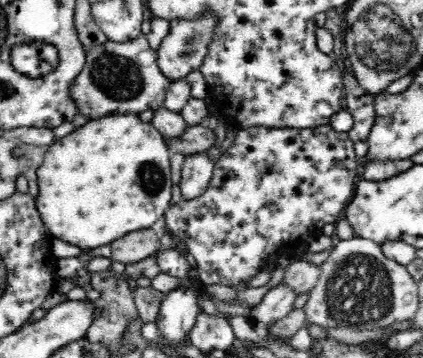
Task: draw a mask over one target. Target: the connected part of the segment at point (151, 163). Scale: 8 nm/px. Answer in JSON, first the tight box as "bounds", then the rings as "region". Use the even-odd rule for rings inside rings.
{"bounds":[34,114,173,251],"region":[[[115,114],[97,120],[89,119],[83,126],[76,127],[74,131],[66,136],[57,137],[55,142],[49,145],[48,148],[47,154],[44,155],[43,161],[36,170],[38,192],[34,200],[36,213],[41,216],[43,227],[49,231],[53,239],[59,239],[61,242],[81,249],[81,251],[111,245],[113,240],[117,241],[119,238],[125,237],[126,234],[157,227],[166,210],[171,206],[171,189],[173,189],[171,171],[169,170],[171,154],[164,143],[164,136],[157,132],[157,129],[150,122],[141,121],[137,114]]]}

